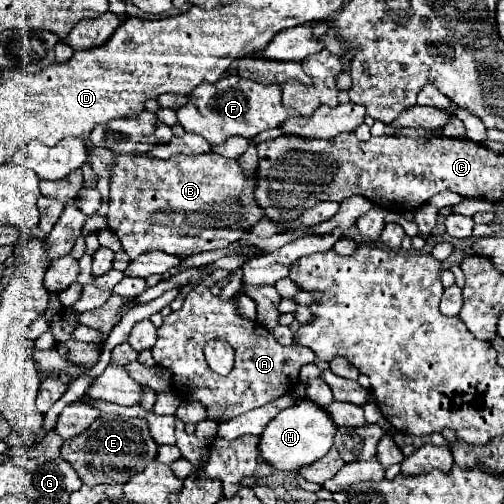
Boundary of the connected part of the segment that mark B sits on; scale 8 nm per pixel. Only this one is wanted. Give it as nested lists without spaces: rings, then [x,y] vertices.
[[[127,153],[115,155],[109,169],[111,201],[107,223],[109,229],[119,237],[123,251],[129,255],[129,259],[137,259],[141,253],[153,249],[179,257],[223,249],[237,241],[243,233],[251,231],[263,219],[263,209],[253,195],[255,177],[245,177],[237,159],[227,159],[217,153],[191,156],[177,154],[169,159],[157,159],[149,153]]]

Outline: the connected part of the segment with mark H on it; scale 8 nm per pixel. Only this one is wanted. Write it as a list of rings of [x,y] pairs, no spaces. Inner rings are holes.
[[[301,401],[295,407],[281,411],[267,425],[265,433],[261,433],[259,439],[259,455],[263,461],[279,471],[299,471],[301,467],[321,459],[333,447],[335,431],[335,423],[331,423],[331,417],[319,405],[311,401]]]

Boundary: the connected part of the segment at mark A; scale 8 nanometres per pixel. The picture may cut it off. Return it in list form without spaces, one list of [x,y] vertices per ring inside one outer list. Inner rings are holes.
[[[205,285],[191,289],[183,307],[165,317],[163,325],[157,329],[157,343],[151,353],[159,367],[171,371],[173,391],[185,401],[199,401],[207,409],[207,419],[217,423],[229,421],[285,395],[299,381],[299,369],[316,360],[307,347],[299,347],[297,343],[289,347],[279,345],[265,327],[259,327],[259,323],[237,313],[235,297],[225,303],[221,297],[211,295]],[[211,339],[227,339],[235,349],[235,367],[227,377],[221,377],[207,367],[203,347]]]

